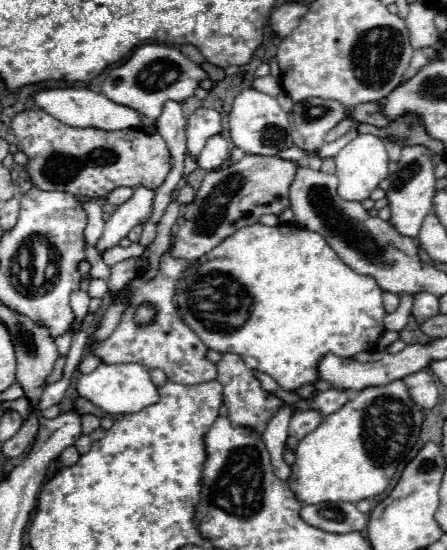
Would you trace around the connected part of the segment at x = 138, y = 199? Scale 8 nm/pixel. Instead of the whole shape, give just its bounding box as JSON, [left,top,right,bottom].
[96,185,156,253]

